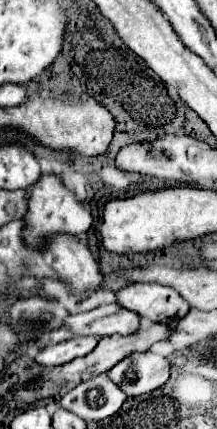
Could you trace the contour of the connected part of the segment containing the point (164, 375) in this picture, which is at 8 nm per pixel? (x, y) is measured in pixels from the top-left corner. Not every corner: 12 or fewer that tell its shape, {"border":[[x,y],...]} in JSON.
{"border":[[154,351],[132,353],[108,375],[126,395],[162,387],[170,363]]}

